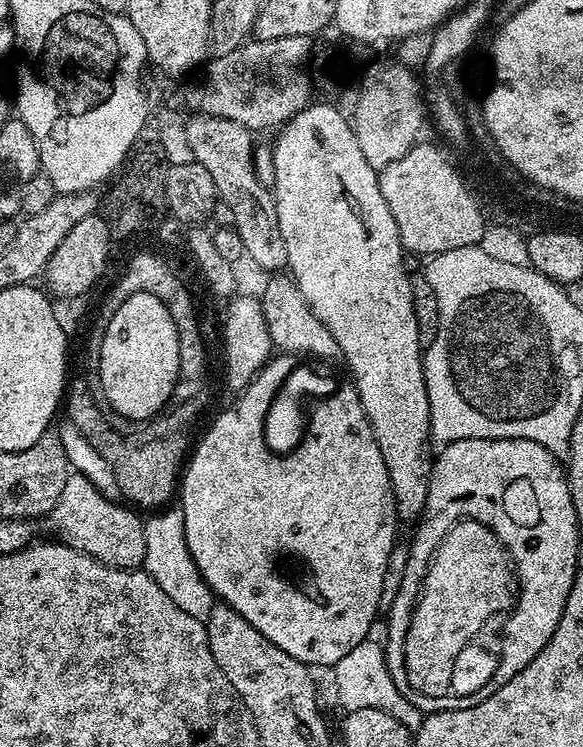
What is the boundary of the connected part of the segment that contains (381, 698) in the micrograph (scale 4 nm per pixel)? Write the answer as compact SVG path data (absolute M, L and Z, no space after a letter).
M369 638L358 642L346 658L342 658L334 665L336 672L336 696L344 707L345 713L359 708L377 708L394 718L398 718L410 730L420 727L422 712L415 708L413 701L398 694L398 686L394 686L394 678L390 678L390 670L386 670L384 645L379 639Z

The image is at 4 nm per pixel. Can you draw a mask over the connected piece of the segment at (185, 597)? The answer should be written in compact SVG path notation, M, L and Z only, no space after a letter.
M168 506L149 516L152 517L144 520L146 554L142 565L143 571L147 572L150 578L154 578L154 582L158 582L158 586L162 586L162 591L181 610L186 610L186 614L203 617L206 609L213 603L214 597L186 546L182 510L179 506Z

